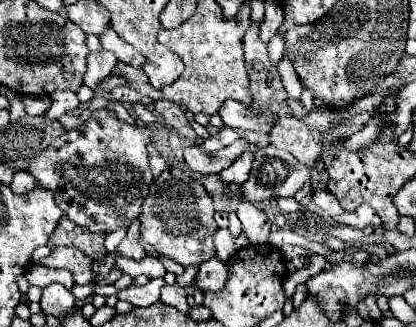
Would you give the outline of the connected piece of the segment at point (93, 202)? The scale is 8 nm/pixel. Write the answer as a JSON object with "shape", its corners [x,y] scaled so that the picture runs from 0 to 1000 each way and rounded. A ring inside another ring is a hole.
{"shape":[[[236,333],[231,352],[204,373],[202,394],[173,394],[144,413],[125,462],[111,462],[67,498],[63,523],[96,554],[111,578],[125,578],[135,590],[139,633],[188,688],[207,688],[226,713],[264,713],[284,688],[308,694],[317,670],[337,657],[337,627],[346,602],[356,596],[356,572],[365,560],[365,529],[356,505],[356,462],[351,443],[361,437],[361,401],[337,382],[308,382],[279,358],[264,358],[255,333]]]}

